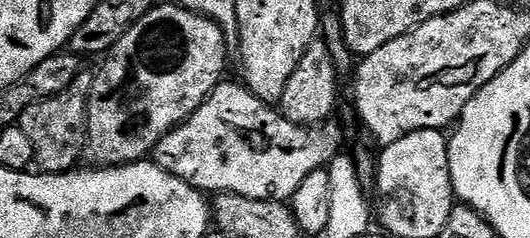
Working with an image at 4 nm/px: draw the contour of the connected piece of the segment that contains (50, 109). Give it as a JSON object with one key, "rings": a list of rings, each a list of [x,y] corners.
{"rings":[[[84,70],[67,90],[61,90],[61,94],[51,96],[48,100],[30,104],[21,114],[17,127],[25,130],[29,142],[33,142],[35,164],[40,173],[70,172],[80,163],[79,159],[84,159],[87,147],[87,103],[94,81],[94,75]]]}

